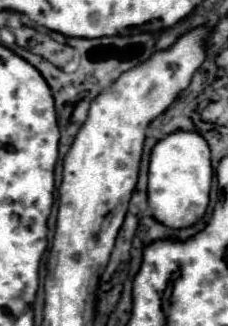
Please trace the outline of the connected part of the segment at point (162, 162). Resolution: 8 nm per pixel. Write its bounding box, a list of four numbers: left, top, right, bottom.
[148,131,212,229]

